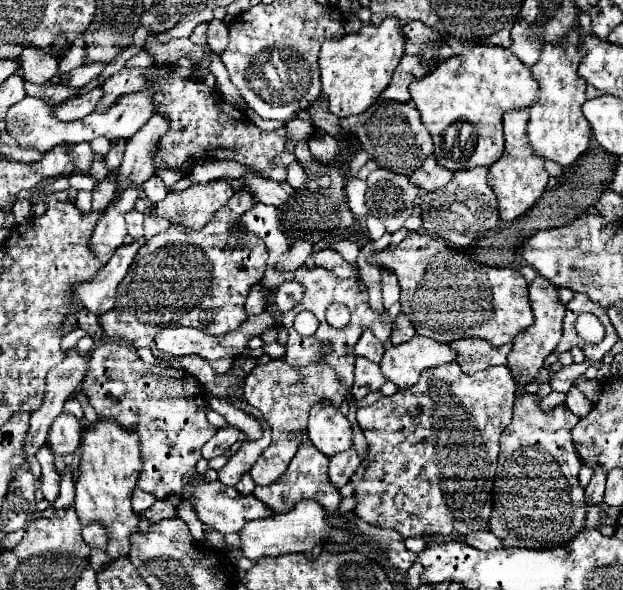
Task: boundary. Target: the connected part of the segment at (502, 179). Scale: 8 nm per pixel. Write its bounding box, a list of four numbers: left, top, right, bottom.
[488,110,550,220]

